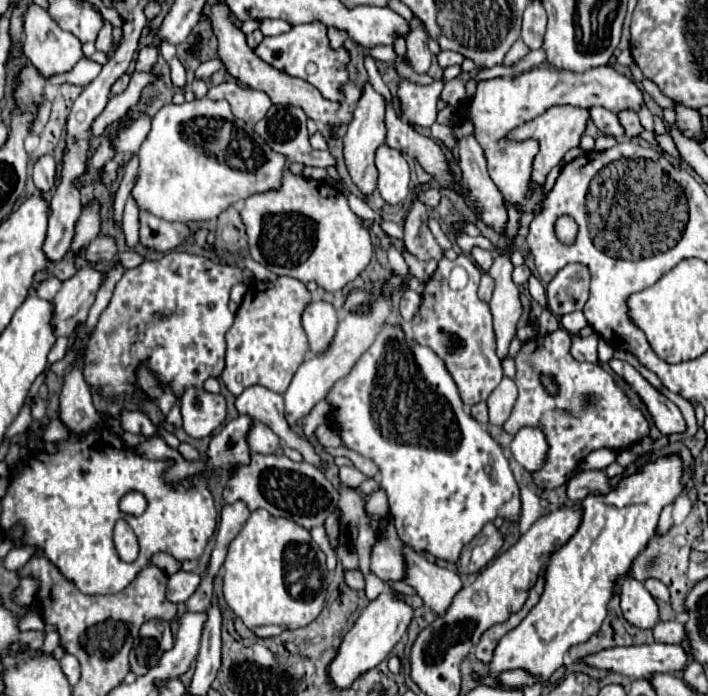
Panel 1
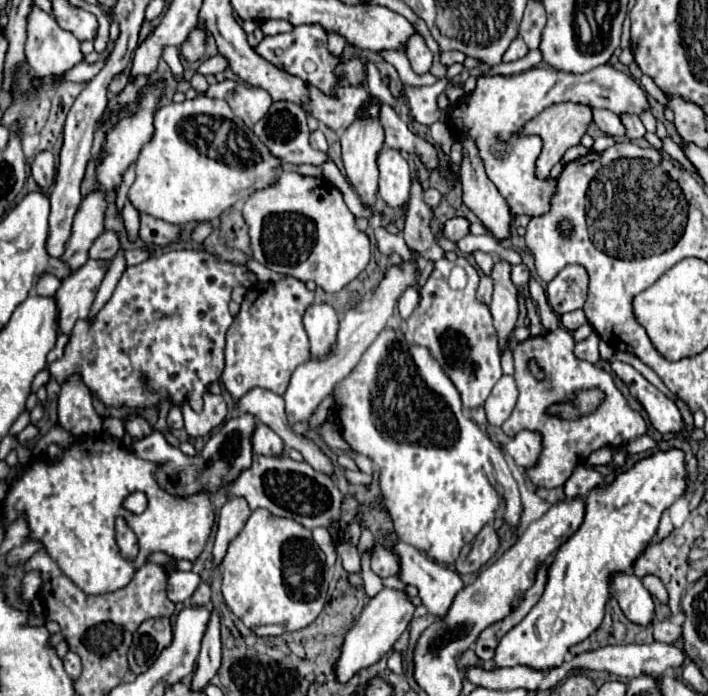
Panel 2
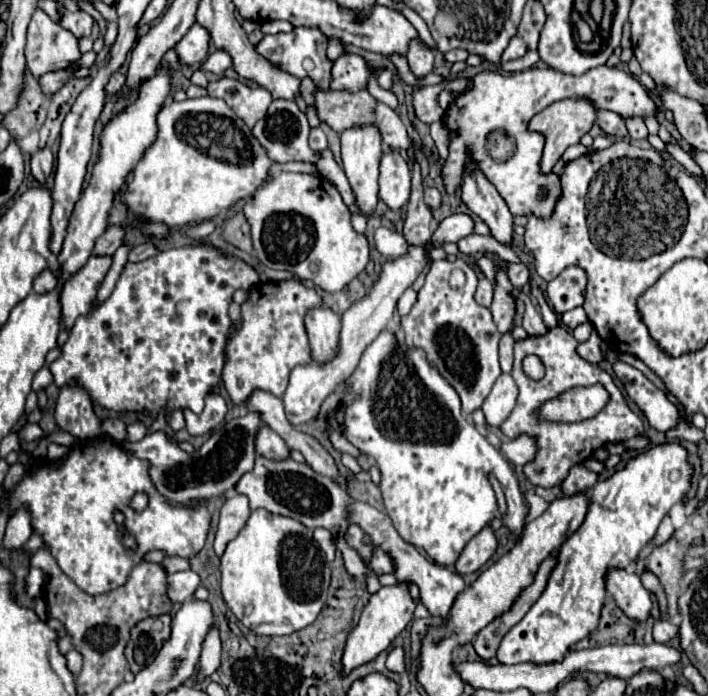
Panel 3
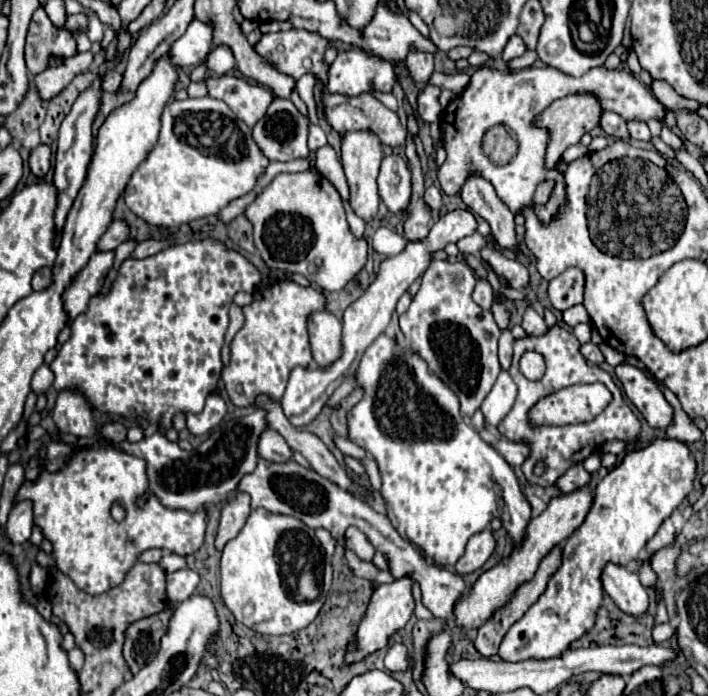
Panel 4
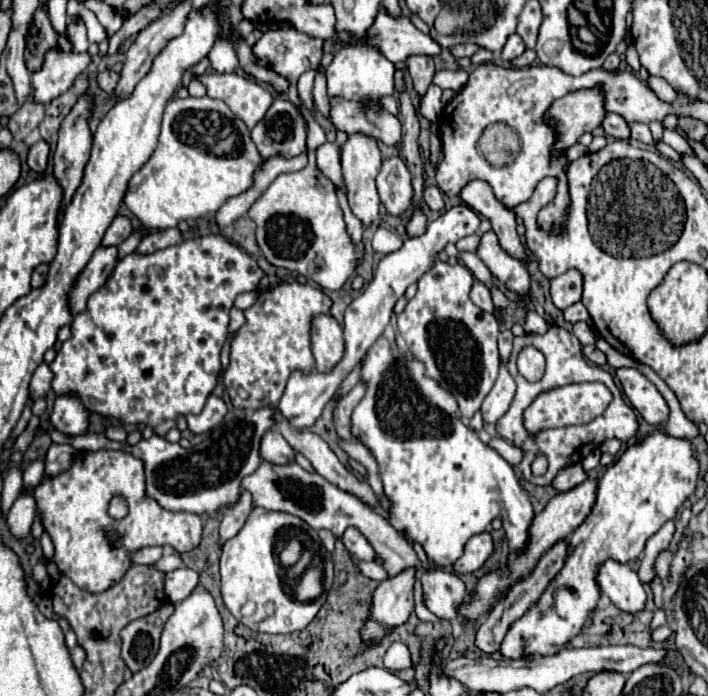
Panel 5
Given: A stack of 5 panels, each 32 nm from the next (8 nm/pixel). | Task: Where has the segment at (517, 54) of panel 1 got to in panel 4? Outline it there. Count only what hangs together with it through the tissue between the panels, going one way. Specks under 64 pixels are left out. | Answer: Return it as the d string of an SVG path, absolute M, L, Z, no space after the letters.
M512 36L512 38L508 40L508 44L506 44L504 52L502 52L502 60L504 60L504 62L508 62L508 60L512 60L512 58L522 56L524 52L526 52L526 46L524 46L522 38L520 38L520 36Z

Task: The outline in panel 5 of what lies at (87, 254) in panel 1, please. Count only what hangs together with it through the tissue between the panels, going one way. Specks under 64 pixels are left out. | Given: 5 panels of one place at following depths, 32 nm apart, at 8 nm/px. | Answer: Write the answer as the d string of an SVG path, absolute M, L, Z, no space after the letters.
M116 216L114 222L110 224L108 232L104 234L100 246L104 246L104 248L108 248L108 246L118 246L118 244L124 242L130 234L132 234L132 224L130 224L130 220L124 218L124 216Z

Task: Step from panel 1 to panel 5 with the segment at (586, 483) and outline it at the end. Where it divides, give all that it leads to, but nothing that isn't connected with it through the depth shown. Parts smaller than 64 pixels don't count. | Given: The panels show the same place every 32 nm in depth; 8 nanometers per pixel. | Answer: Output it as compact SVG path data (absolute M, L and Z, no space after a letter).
M572 464L572 466L564 468L564 472L560 472L560 476L556 476L552 486L560 492L568 492L568 490L576 488L578 484L582 484L584 480L588 480L588 474L584 472L582 464Z

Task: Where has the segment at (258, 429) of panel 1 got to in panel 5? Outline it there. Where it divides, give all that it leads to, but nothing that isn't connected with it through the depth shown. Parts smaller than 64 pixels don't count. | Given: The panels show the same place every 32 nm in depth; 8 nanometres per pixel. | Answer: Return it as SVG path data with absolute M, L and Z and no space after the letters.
M268 430L260 442L260 456L272 464L288 464L294 460L294 450L288 446L280 432Z

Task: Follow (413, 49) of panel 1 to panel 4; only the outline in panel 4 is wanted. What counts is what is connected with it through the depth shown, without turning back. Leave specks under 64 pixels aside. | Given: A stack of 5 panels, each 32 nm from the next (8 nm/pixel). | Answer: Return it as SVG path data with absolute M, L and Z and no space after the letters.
M412 48L410 54L406 56L406 66L410 70L410 76L414 78L418 88L424 88L430 74L434 72L434 56L430 52L422 52Z

